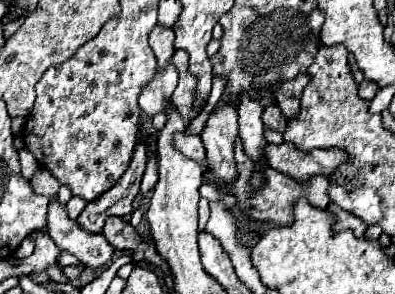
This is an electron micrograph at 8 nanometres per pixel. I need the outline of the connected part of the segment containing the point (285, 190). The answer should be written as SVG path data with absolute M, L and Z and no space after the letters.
M239 138L235 140L235 160L237 160L237 164L239 164L239 178L237 178L237 182L235 182L231 188L223 188L223 190L235 194L235 196L237 196L237 202L239 202L237 206L239 206L241 210L245 210L251 218L255 218L255 220L265 220L265 222L273 222L273 224L277 224L277 226L281 226L281 224L283 224L283 226L291 226L295 200L307 198L311 206L321 208L321 210L327 210L327 212L331 212L331 214L335 216L335 224L333 224L333 226L335 226L335 228L333 228L335 232L351 230L357 238L361 238L363 232L367 230L367 226L365 226L357 216L351 216L349 212L341 210L339 206L335 206L335 204L331 202L331 198L329 198L329 194L327 194L327 190L329 190L329 180L327 180L325 176L315 176L315 180L311 180L311 184L295 184L295 180L291 180L289 176L283 176L281 172L275 172L273 168L267 168L267 184L265 184L261 190L251 192L251 190L247 188L247 176L251 176L251 162L243 156L243 148L239 148Z

